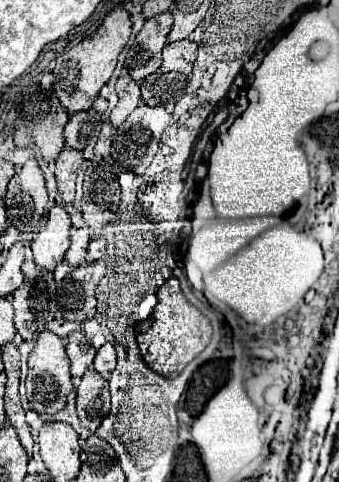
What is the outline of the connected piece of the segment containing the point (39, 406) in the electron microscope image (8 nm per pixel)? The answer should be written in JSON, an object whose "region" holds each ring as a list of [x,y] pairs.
{"region":[[[50,330],[40,332],[36,340],[36,348],[30,352],[28,358],[28,376],[26,376],[26,390],[28,390],[28,402],[30,408],[42,414],[44,418],[50,418],[54,412],[62,410],[66,404],[68,394],[72,392],[72,378],[70,378],[70,360],[66,356],[66,348],[60,336],[56,336]]]}

